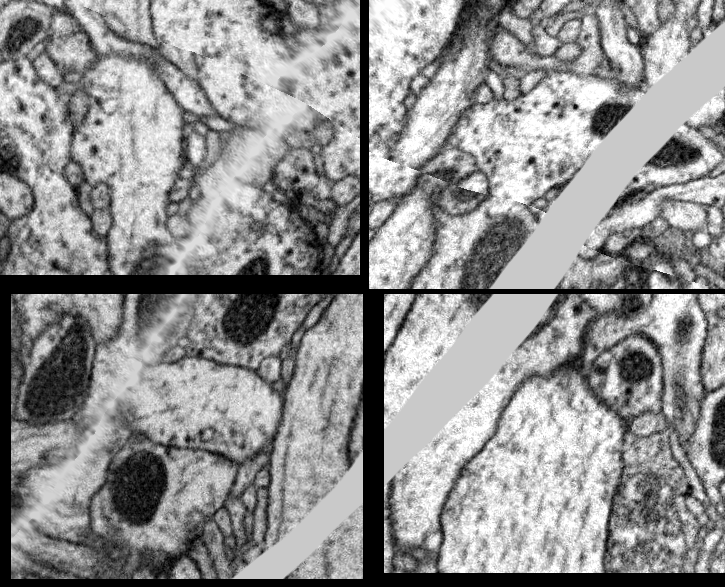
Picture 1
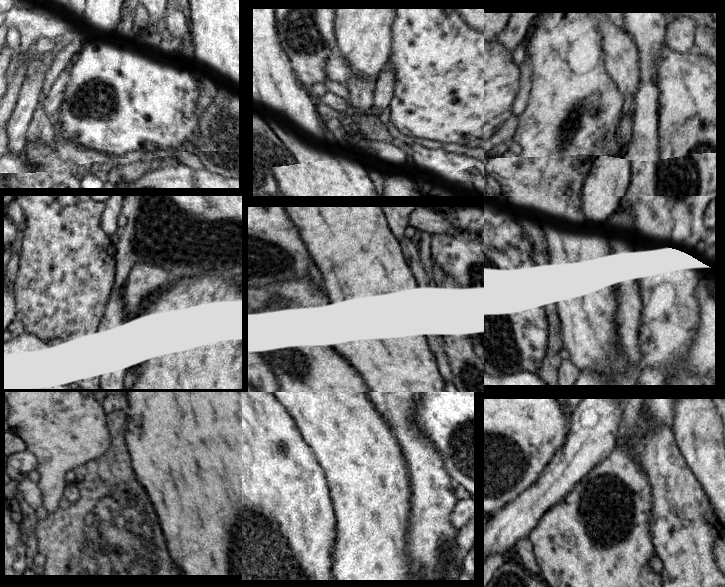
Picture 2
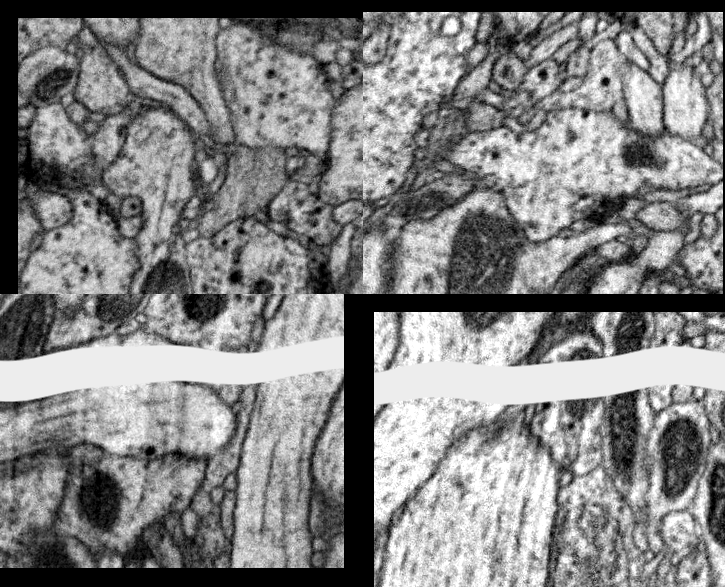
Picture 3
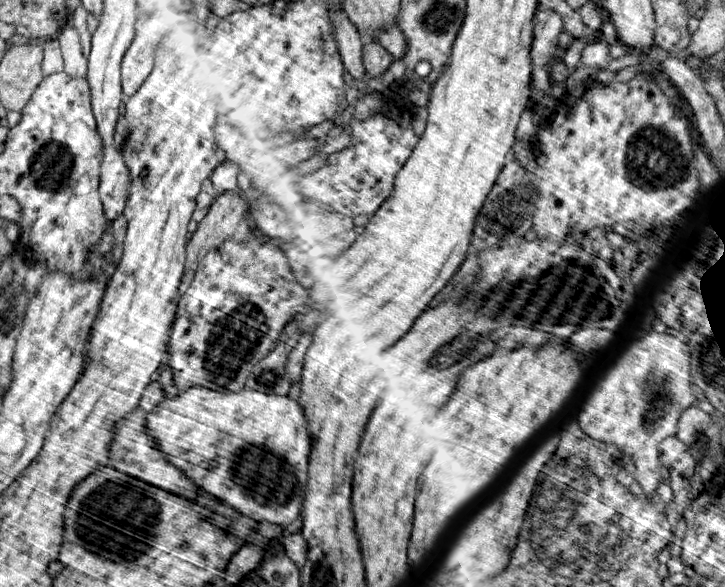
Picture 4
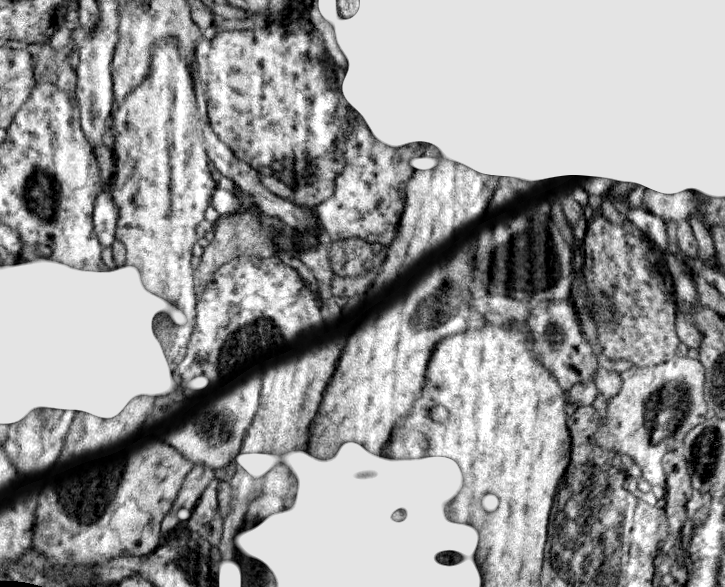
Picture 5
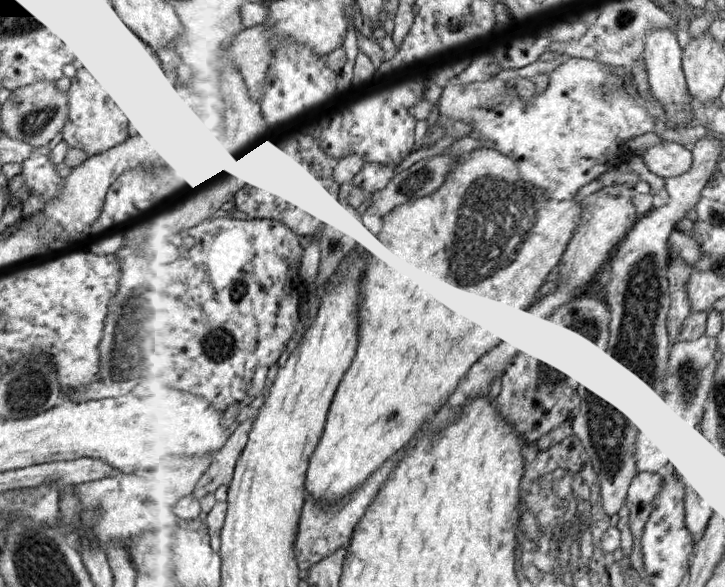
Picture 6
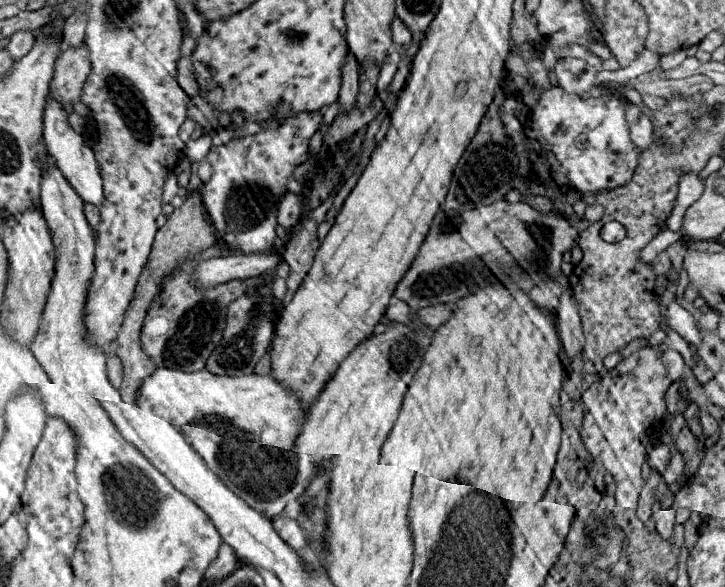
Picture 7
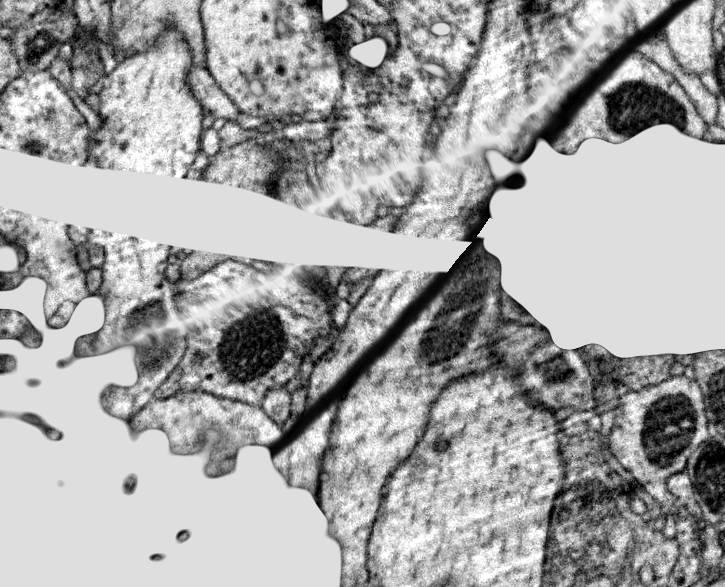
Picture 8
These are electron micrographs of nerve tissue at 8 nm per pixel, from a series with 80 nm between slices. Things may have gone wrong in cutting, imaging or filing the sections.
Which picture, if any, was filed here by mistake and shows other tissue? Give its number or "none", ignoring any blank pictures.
none

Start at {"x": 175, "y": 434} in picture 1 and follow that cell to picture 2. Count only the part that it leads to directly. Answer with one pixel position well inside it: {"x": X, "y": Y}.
{"x": 495, "y": 444}

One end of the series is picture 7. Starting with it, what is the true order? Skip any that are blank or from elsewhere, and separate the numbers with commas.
7, 2, 4, 5, 8, 1, 3, 6

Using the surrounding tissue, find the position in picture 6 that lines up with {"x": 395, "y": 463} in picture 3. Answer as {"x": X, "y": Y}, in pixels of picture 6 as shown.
{"x": 361, "y": 436}

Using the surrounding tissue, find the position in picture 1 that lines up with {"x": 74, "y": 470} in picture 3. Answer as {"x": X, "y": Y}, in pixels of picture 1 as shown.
{"x": 120, "y": 458}

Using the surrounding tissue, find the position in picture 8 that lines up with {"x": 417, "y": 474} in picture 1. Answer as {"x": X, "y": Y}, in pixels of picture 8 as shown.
{"x": 344, "y": 497}

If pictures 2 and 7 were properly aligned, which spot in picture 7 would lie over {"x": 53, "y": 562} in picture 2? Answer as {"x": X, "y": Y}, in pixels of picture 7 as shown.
{"x": 664, "y": 579}

